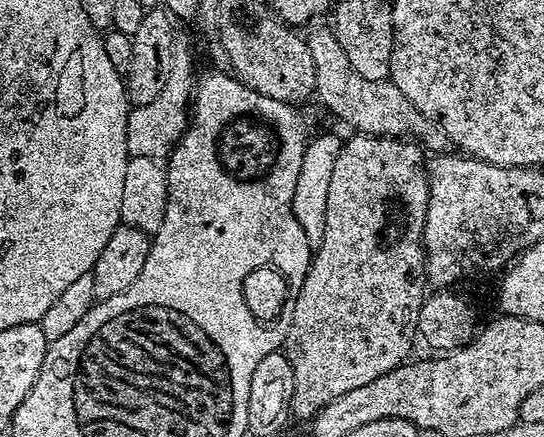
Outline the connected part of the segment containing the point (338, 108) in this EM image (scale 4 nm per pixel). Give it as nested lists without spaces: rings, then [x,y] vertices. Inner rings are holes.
[[[332,27],[317,28],[310,36],[307,36],[307,43],[311,50],[311,58],[315,62],[315,86],[317,87],[316,99],[321,99],[321,104],[337,120],[342,120],[347,127],[353,128],[354,133],[364,134],[367,136],[381,136],[384,138],[408,138],[414,142],[420,142],[426,153],[445,154],[450,151],[451,141],[447,133],[438,128],[433,121],[427,119],[424,114],[416,108],[395,86],[392,80],[365,80],[347,62],[347,54],[343,54],[343,46],[339,46],[337,33]]]

